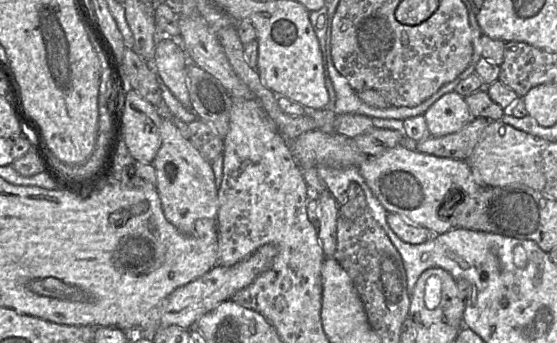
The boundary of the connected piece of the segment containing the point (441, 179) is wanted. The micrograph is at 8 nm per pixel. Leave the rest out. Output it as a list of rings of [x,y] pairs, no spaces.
[[[411,143],[398,145],[377,156],[367,156],[359,166],[359,172],[388,212],[394,212],[413,224],[427,228],[432,235],[440,235],[454,228],[442,212],[450,192],[475,194],[481,188],[495,187],[478,184],[466,160],[421,153]]]

